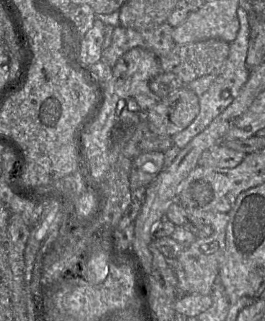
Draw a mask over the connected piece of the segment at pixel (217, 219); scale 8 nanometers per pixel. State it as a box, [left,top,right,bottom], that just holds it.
[168,207,229,297]

